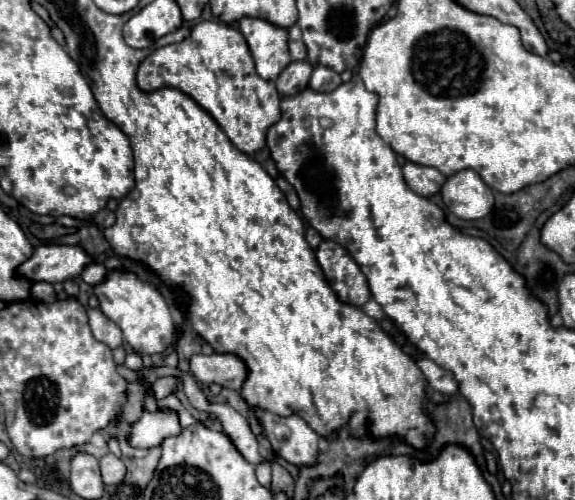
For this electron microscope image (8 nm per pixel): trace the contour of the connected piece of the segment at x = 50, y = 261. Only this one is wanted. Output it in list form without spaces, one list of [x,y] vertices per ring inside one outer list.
[[[39,245],[29,261],[19,267],[19,275],[31,281],[67,281],[77,275],[93,259],[77,245]]]

